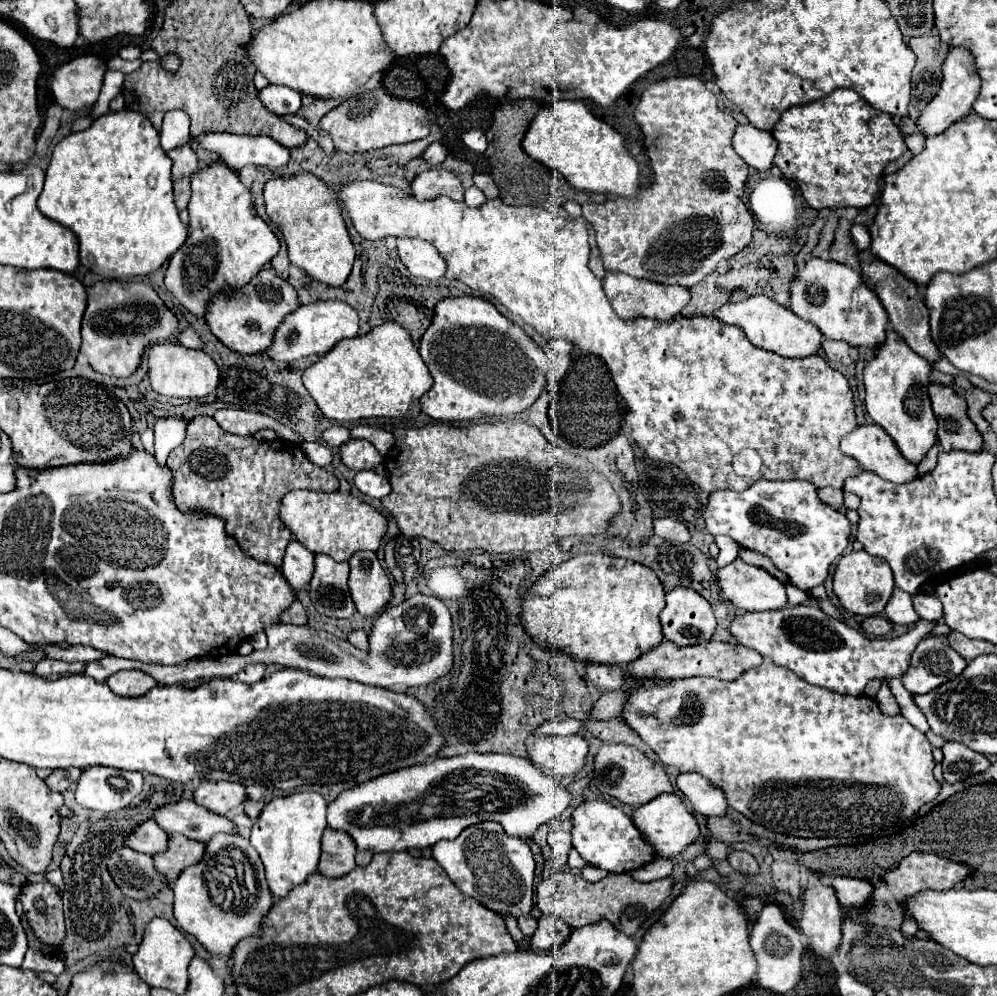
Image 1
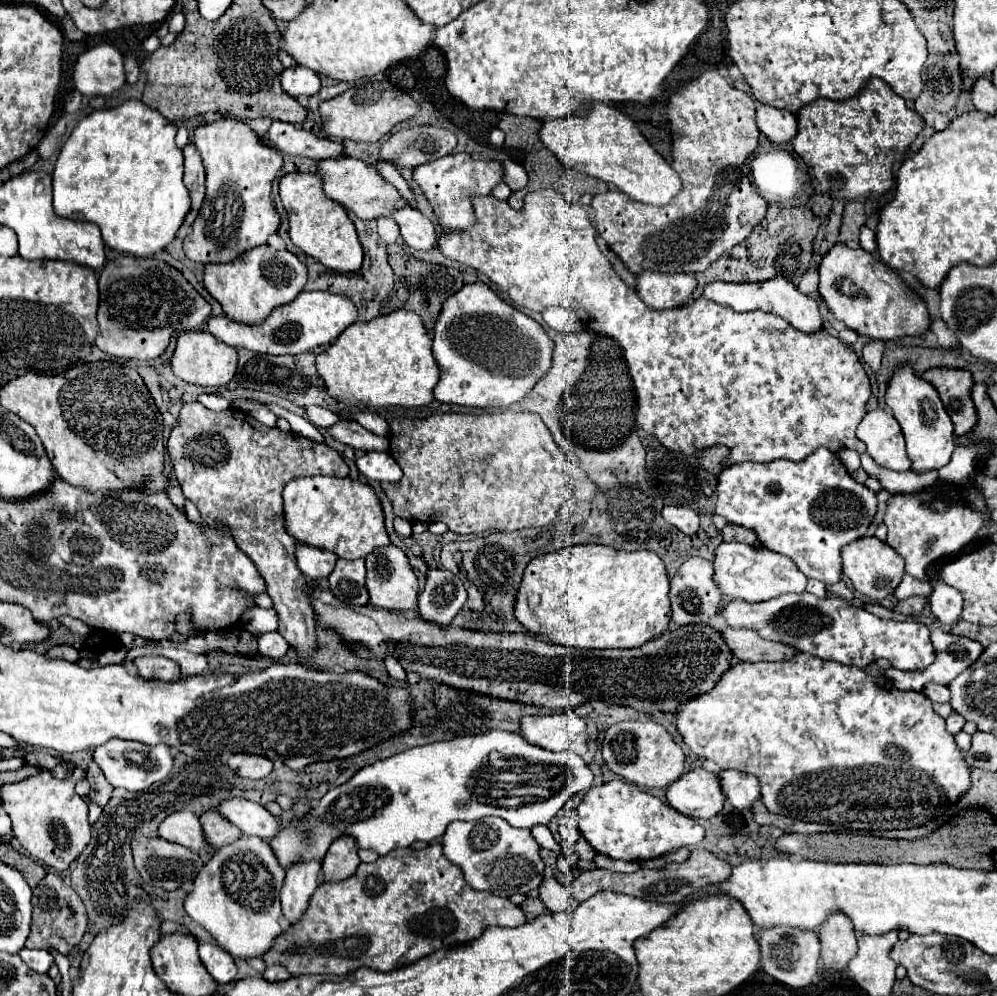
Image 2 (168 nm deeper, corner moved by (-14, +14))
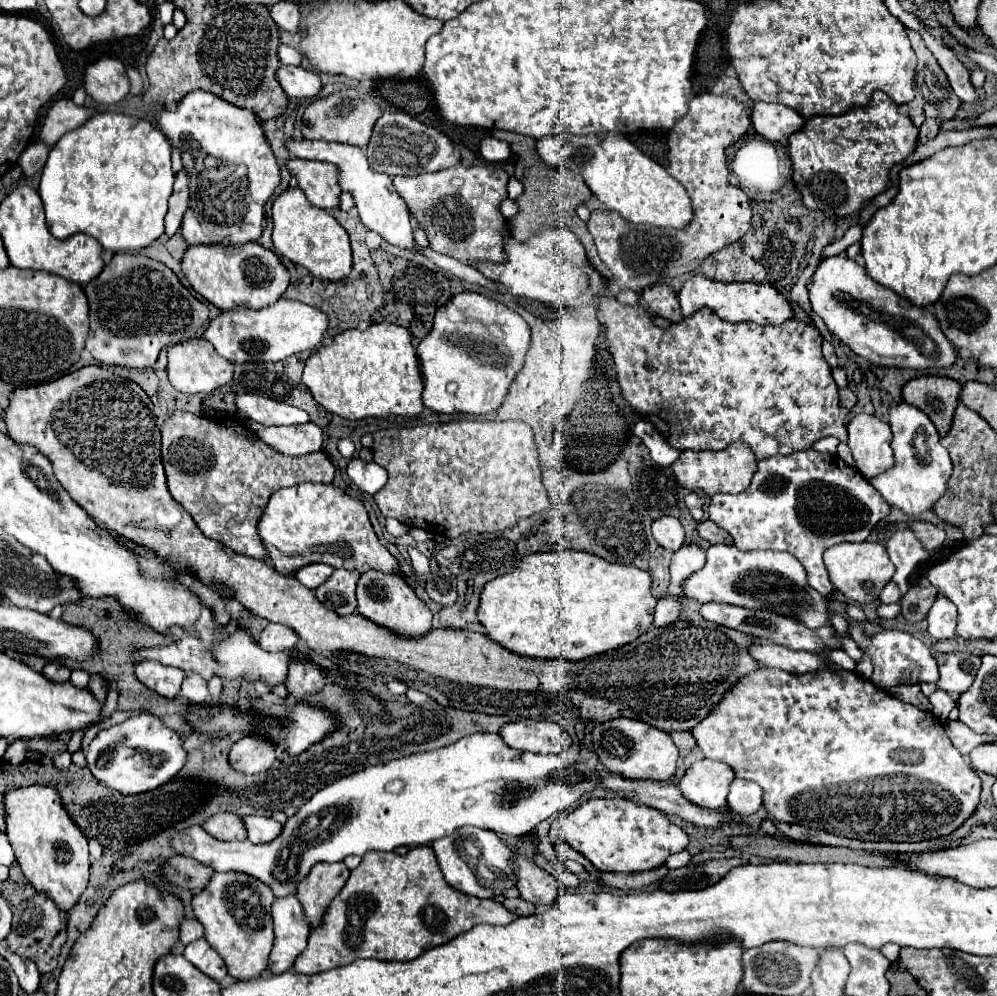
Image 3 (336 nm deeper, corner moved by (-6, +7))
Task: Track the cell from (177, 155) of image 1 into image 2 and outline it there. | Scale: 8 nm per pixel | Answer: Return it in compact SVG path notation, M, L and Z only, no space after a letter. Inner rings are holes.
M187 144L183 148L183 156L185 156L185 176L183 182L189 190L189 198L191 198L191 212L197 212L201 208L201 202L205 198L205 170L201 164L201 156L195 150L193 144Z

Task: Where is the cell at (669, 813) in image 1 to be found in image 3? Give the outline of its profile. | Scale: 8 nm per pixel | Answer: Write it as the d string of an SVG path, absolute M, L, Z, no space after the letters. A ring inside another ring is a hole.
M695 761L679 781L679 789L687 801L705 809L725 807L729 783L733 779L731 767L719 761Z

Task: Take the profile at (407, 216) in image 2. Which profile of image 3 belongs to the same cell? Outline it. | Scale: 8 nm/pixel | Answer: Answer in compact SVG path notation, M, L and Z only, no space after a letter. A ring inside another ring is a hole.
M289 139L285 141L285 149L299 159L315 159L315 161L327 161L335 163L339 167L341 175L341 189L351 191L355 199L355 207L359 209L359 217L363 225L371 231L377 231L383 235L385 241L391 245L409 249L409 251L419 251L419 245L413 239L413 227L411 227L411 217L405 201L399 197L399 193L393 193L393 179L385 173L375 173L367 165L365 151L355 145L343 145L343 143L327 143L327 141L309 141L309 139Z

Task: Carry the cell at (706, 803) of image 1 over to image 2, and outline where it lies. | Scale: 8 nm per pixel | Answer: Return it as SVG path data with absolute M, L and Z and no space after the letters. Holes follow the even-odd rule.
M721 770L719 778L721 778L725 796L739 810L751 808L761 798L759 780L751 774L745 774L739 770Z

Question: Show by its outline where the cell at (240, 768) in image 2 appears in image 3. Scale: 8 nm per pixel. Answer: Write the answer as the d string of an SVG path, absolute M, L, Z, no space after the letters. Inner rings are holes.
M241 737L229 751L229 763L235 771L245 775L257 775L267 771L275 761L275 749L255 737Z

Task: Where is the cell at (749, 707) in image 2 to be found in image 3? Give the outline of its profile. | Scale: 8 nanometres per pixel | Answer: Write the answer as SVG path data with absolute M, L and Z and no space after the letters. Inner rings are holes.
M825 661L817 671L809 671L801 675L787 673L781 669L759 667L743 675L725 693L725 697L709 711L709 715L701 723L697 723L689 733L693 735L705 759L723 761L729 767L733 767L735 777L759 783L763 789L763 807L767 809L773 821L781 821L781 823L797 823L809 829L823 829L833 835L843 835L843 837L861 839L861 841L925 841L925 839L937 839L943 835L949 835L975 811L975 805L979 803L981 779L971 769L971 765L965 763L961 753L951 745L943 723L935 721L933 713L921 711L911 703L899 701L885 689L877 689L869 679L849 673L841 669L839 665L835 665L833 661Z

